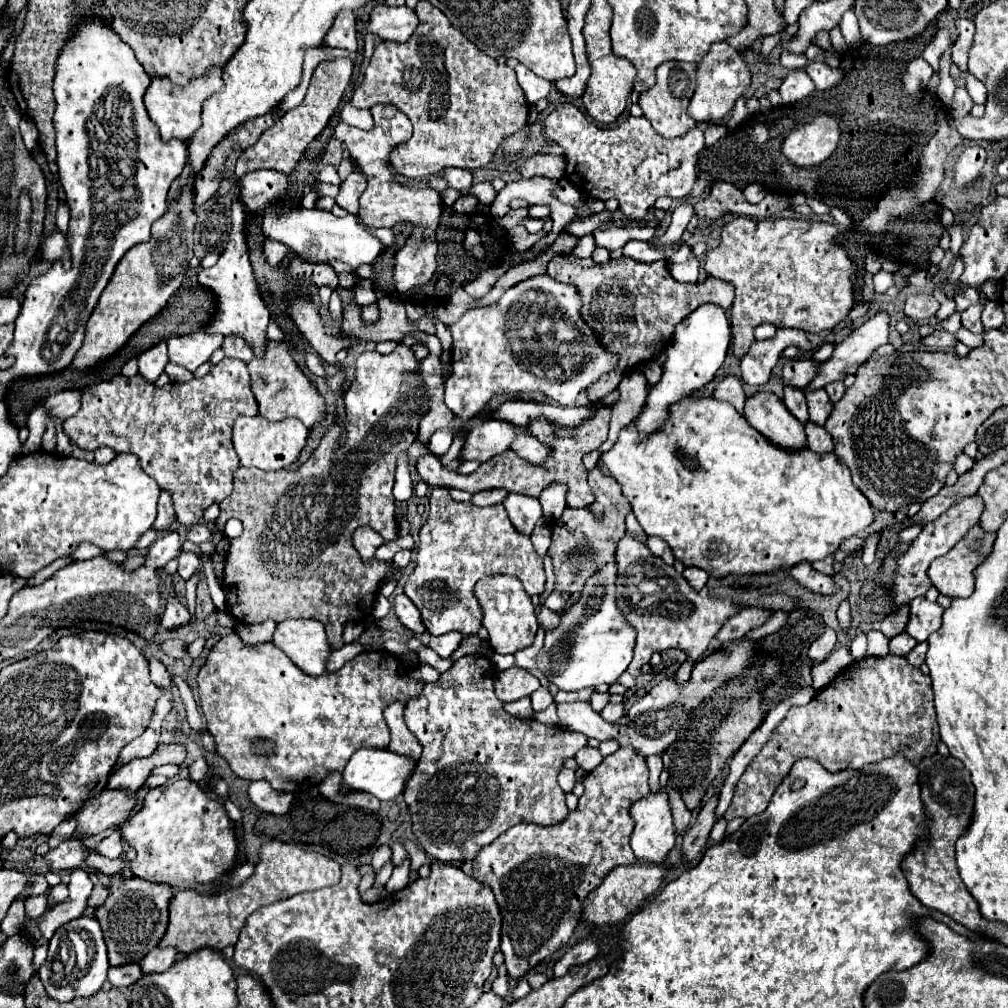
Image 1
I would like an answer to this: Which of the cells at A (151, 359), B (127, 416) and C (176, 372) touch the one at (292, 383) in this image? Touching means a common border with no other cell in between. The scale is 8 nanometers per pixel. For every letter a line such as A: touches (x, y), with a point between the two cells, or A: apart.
A: apart
B: touches (252, 387)
C: apart

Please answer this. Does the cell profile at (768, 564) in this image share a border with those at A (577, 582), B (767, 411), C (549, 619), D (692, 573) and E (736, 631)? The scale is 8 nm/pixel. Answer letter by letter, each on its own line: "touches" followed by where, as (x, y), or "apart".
A: touches (622, 491)
B: touches (767, 437)
C: apart
D: touches (699, 567)
E: apart

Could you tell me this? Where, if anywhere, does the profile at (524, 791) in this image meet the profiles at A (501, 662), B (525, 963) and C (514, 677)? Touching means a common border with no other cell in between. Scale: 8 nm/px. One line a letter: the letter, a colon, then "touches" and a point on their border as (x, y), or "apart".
A: touches (491, 663)
B: touches (512, 827)
C: touches (494, 690)

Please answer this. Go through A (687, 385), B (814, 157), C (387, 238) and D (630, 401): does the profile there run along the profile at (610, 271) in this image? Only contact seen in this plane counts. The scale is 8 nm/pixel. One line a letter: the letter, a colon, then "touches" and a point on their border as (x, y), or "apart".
A: touches (692, 311)
B: apart
C: apart
D: touches (623, 374)

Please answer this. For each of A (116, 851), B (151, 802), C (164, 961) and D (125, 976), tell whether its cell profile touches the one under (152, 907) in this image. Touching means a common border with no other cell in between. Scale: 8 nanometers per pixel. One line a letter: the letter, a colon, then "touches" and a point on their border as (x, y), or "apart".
A: apart
B: touches (165, 883)
C: touches (148, 951)
D: touches (125, 963)

